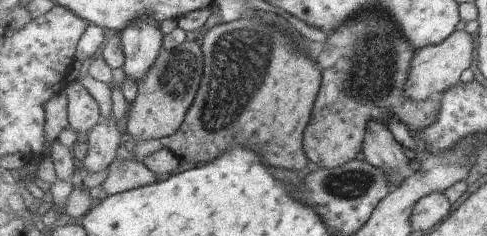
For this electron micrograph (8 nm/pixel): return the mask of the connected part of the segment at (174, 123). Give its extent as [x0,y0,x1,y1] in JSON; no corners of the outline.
[126,35,206,140]

